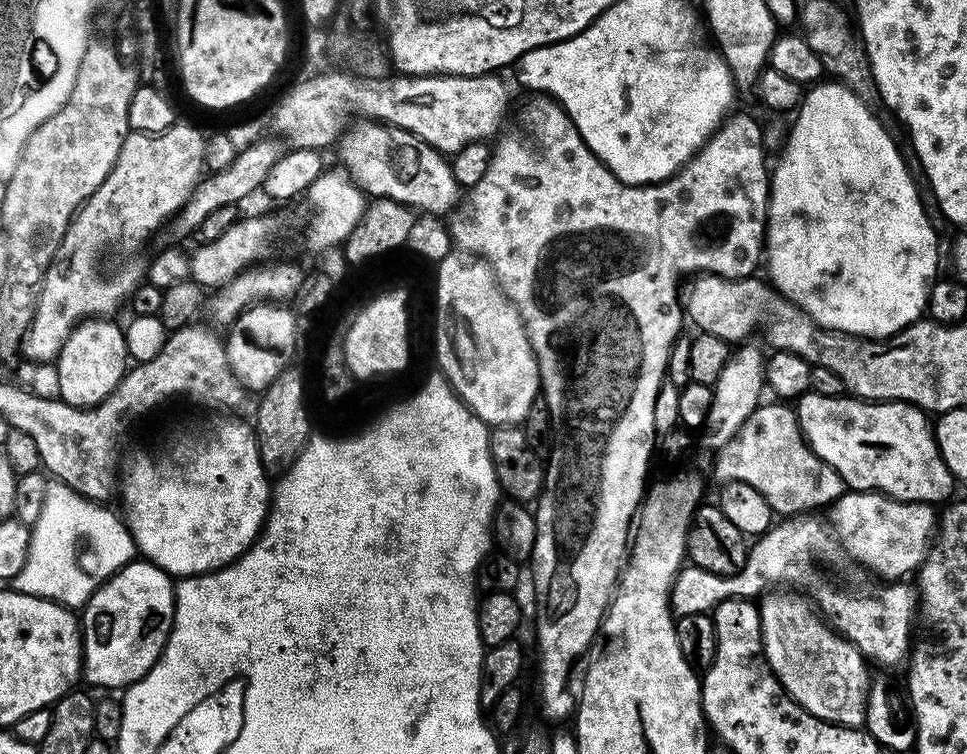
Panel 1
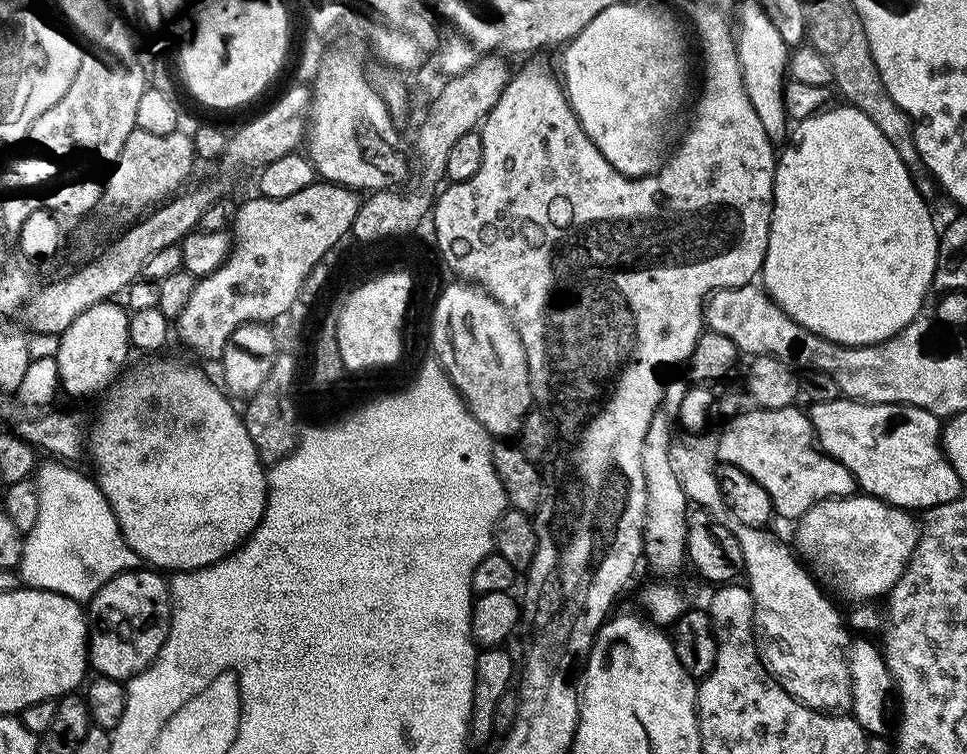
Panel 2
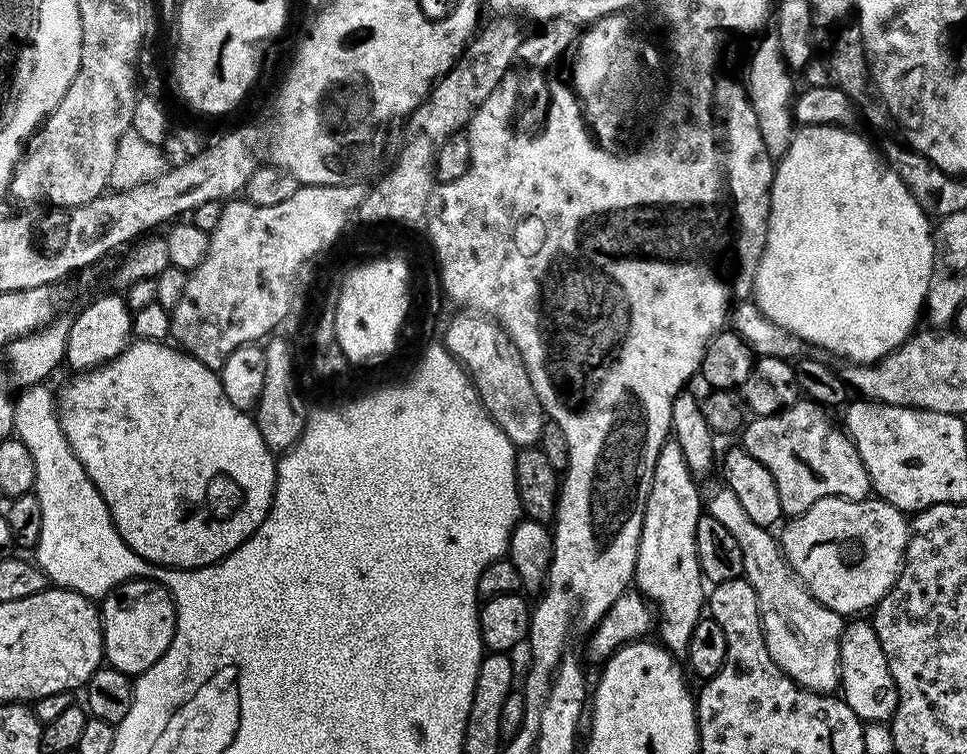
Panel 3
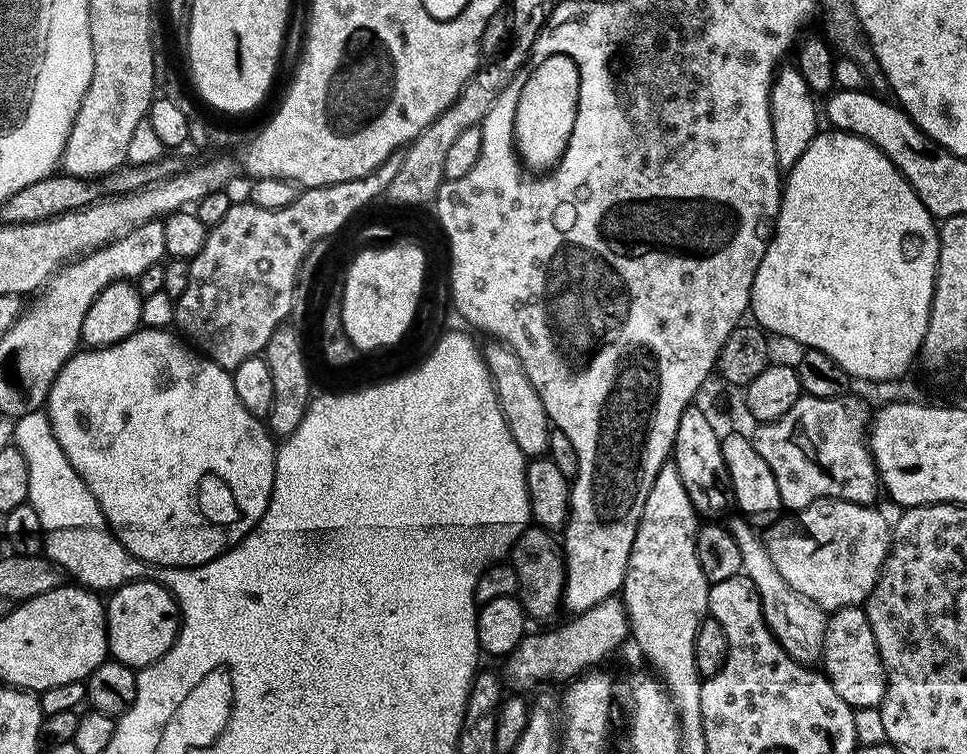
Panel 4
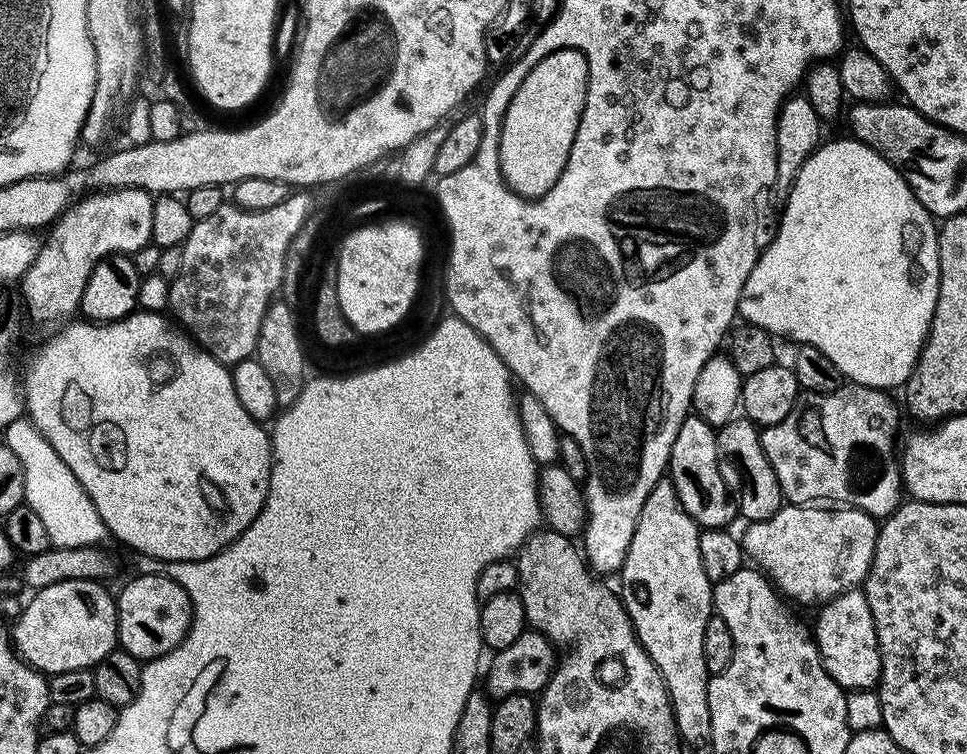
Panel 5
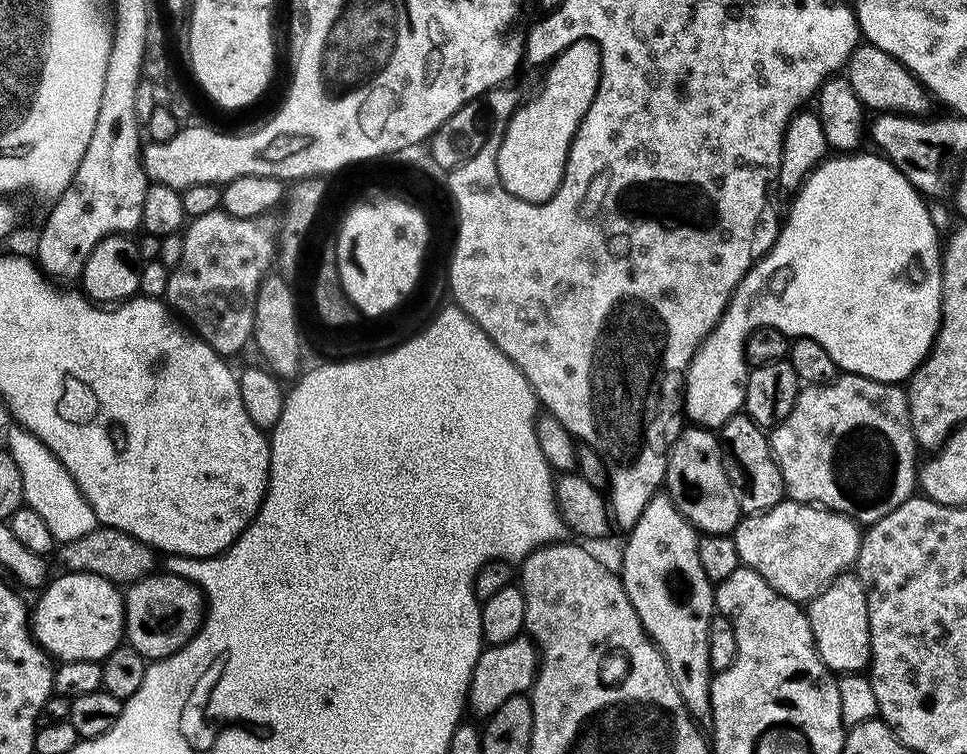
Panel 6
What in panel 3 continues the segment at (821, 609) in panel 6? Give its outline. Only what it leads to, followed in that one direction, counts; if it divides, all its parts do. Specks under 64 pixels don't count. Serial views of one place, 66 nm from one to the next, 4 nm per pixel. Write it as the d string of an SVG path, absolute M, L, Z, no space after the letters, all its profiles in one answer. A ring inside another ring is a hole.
M856 618L845 625L839 646L838 667L841 697L854 710L856 716L865 723L891 721L899 696L881 643L878 642L877 634L869 621Z

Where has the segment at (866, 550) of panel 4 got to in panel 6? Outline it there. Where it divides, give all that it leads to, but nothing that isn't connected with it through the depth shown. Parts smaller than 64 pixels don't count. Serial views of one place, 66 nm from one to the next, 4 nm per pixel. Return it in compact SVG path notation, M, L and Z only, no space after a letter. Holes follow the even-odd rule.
M785 498L764 512L745 515L736 525L736 531L731 533L731 537L734 546L738 546L738 558L743 567L766 578L766 582L774 590L778 590L778 594L797 602L809 602L835 582L841 573L855 565L860 553L862 528L852 517L830 508L800 504L796 500Z

